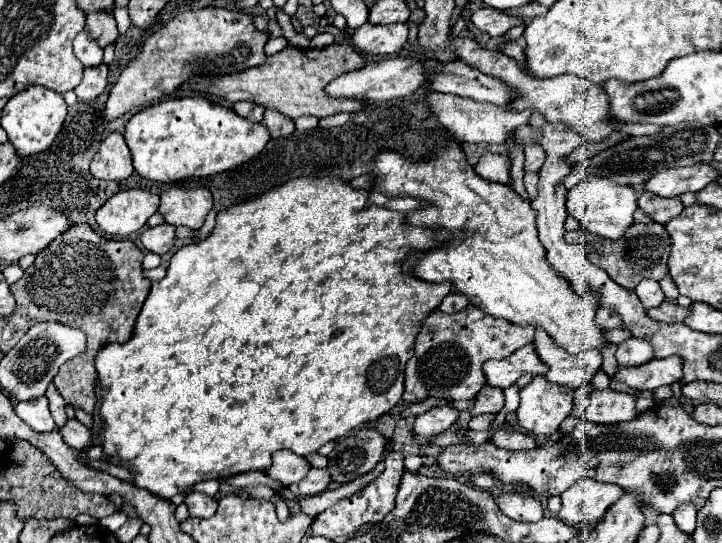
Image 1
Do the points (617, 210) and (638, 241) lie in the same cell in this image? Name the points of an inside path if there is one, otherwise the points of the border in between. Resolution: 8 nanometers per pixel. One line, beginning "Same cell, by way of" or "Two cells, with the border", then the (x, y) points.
Two cells, with the border (589, 233), (593, 233), (598, 237), (603, 237), (612, 241), (620, 240), (631, 229), (634, 222), (634, 213), (638, 207)

